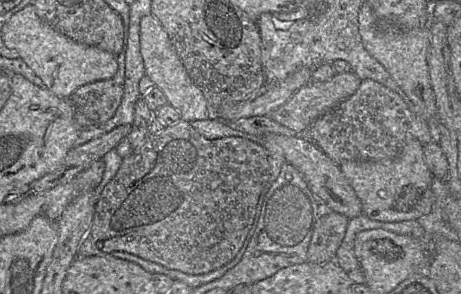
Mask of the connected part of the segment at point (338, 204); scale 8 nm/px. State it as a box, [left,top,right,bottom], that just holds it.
[257,135,362,218]

